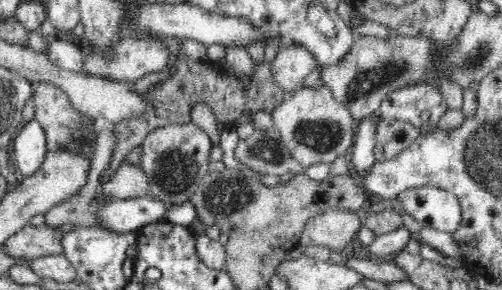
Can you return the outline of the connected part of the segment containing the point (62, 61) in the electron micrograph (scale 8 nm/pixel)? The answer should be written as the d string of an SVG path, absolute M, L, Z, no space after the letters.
M47 37L47 50L42 54L46 54L48 60L64 70L85 74L84 55L74 40Z

